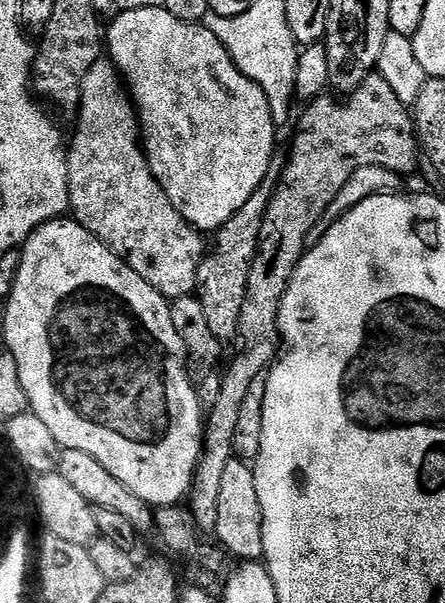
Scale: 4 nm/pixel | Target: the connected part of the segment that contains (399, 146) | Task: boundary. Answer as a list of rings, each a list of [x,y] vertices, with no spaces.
[[[370,75],[348,94],[347,99],[322,95],[304,108],[297,121],[293,146],[289,149],[289,162],[281,178],[273,185],[273,197],[259,231],[259,243],[247,279],[247,293],[243,309],[239,311],[237,341],[241,350],[234,355],[229,370],[224,370],[219,399],[215,399],[215,405],[207,410],[203,421],[203,452],[187,498],[191,516],[197,523],[212,522],[218,511],[219,482],[227,463],[235,457],[235,423],[239,423],[243,398],[255,375],[265,373],[278,356],[277,316],[281,310],[281,296],[287,291],[293,268],[301,262],[301,255],[307,248],[307,235],[321,224],[327,207],[357,169],[379,167],[389,173],[404,175],[417,165],[419,142],[414,118],[399,95],[391,91],[387,79]]]

